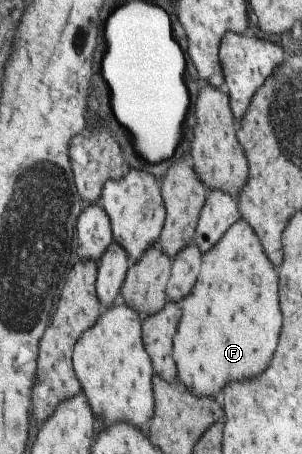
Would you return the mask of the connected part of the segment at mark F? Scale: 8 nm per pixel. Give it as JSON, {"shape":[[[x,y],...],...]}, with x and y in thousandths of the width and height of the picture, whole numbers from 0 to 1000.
{"shape":[[[805,487],[772,491],[745,518],[666,566],[666,597],[646,632],[593,667],[596,700],[570,742],[570,789],[583,804],[583,837],[656,877],[705,877],[745,844],[811,839],[858,826],[917,760],[930,720],[930,685],[917,663],[917,601],[904,601],[851,522]]]}

